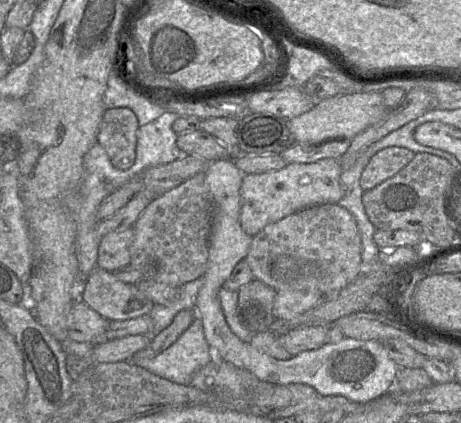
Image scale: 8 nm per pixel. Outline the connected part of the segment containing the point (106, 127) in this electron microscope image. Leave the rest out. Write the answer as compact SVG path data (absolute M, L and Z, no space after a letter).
M130 108L105 110L97 143L105 149L112 165L117 169L125 170L132 166L139 127L138 118Z

